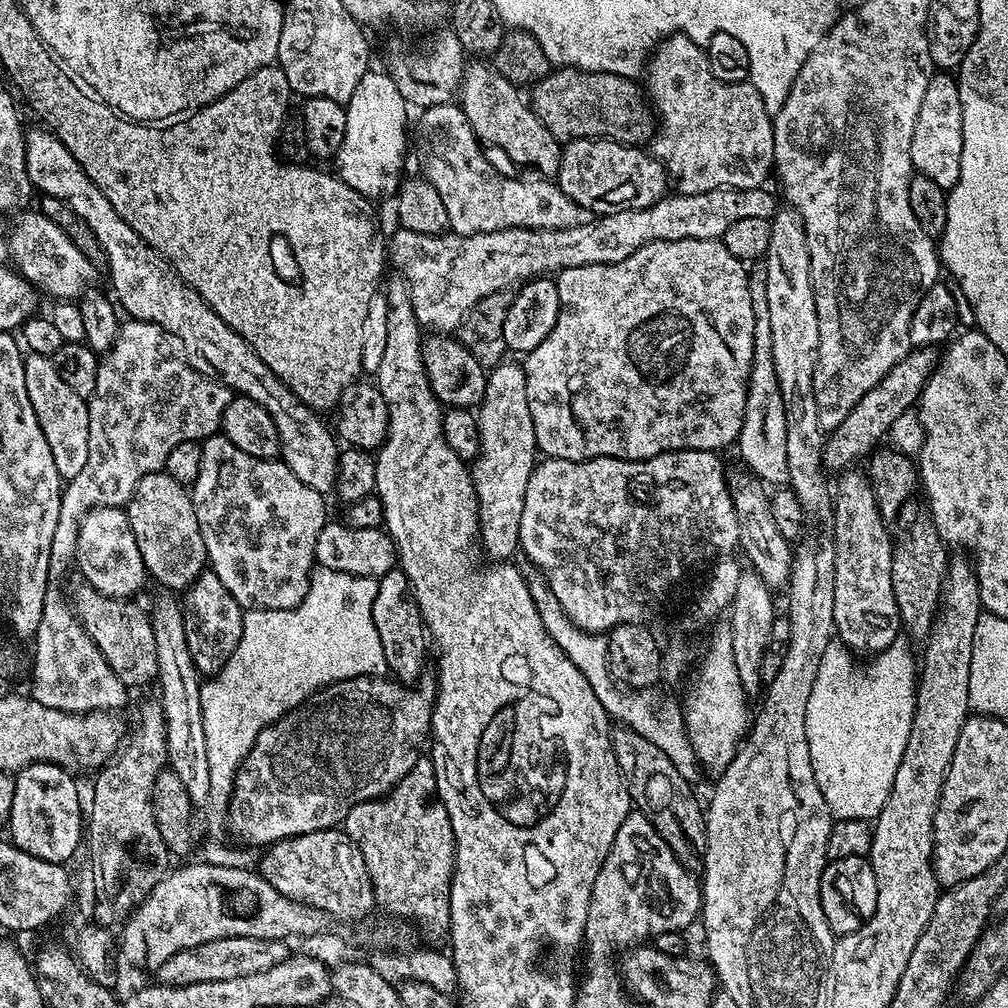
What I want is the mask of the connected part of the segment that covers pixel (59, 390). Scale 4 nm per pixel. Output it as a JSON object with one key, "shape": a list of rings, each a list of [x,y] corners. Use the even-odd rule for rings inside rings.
{"shape":[[[28,352],[24,357],[24,369],[26,394],[30,394],[30,406],[34,406],[38,426],[42,426],[46,442],[50,442],[50,454],[54,454],[54,466],[58,466],[60,479],[67,482],[78,478],[82,466],[86,466],[86,454],[90,442],[88,401],[85,397],[74,394],[70,386],[66,386],[66,381],[59,376],[51,356]]]}

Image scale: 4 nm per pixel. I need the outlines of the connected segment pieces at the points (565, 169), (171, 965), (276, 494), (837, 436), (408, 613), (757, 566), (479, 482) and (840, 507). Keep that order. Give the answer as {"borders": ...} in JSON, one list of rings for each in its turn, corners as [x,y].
{"borders":[[[[607,138],[569,140],[561,149],[556,183],[575,204],[590,209],[596,216],[644,209],[664,198],[670,178],[664,164],[640,148],[643,147]]],[[[231,936],[218,938],[214,942],[206,942],[197,948],[187,948],[174,958],[168,958],[154,976],[161,984],[197,984],[211,980],[226,978],[246,978],[246,974],[258,974],[262,970],[270,970],[270,966],[278,966],[278,962],[287,960],[290,955],[289,945],[283,940],[269,938],[259,940],[249,936]]],[[[223,434],[207,437],[207,439],[200,444],[200,449],[202,450],[202,466],[198,472],[198,478],[190,485],[190,495],[192,497],[192,505],[194,506],[194,514],[198,518],[202,542],[206,546],[210,571],[219,578],[222,582],[222,586],[226,586],[228,593],[231,594],[231,596],[240,603],[240,607],[245,610],[249,608],[290,610],[294,606],[298,606],[302,602],[302,598],[306,598],[306,594],[312,585],[312,573],[314,571],[314,565],[316,564],[316,543],[318,542],[318,534],[324,529],[326,523],[326,517],[324,517],[325,497],[318,490],[306,486],[306,482],[302,482],[298,479],[294,474],[294,470],[287,468],[283,460],[279,458],[275,460],[254,458],[250,454],[246,454],[246,450],[238,450],[238,446],[234,446],[234,442],[230,442]]],[[[913,347],[912,351],[906,354],[906,358],[902,358],[902,362],[898,362],[898,366],[891,368],[886,374],[886,378],[882,378],[882,382],[878,382],[878,386],[874,386],[866,394],[862,394],[862,398],[854,406],[854,410],[850,410],[850,414],[846,414],[846,418],[842,418],[842,422],[834,429],[831,429],[830,435],[824,444],[824,467],[829,473],[843,473],[845,470],[851,469],[855,460],[860,460],[869,455],[888,435],[888,429],[899,418],[900,415],[913,411],[914,405],[919,401],[924,384],[930,378],[930,374],[938,363],[938,352],[935,347],[917,348]]],[[[399,570],[387,572],[377,579],[376,585],[378,594],[374,594],[374,626],[378,626],[378,638],[382,638],[382,654],[386,654],[388,672],[400,682],[419,681],[422,676],[420,671],[424,668],[426,629],[406,574]]],[[[740,466],[737,472],[729,471],[728,489],[730,498],[734,502],[734,514],[738,518],[740,527],[739,551],[748,555],[751,567],[766,581],[773,590],[783,589],[788,582],[788,576],[792,572],[793,545],[778,530],[772,513],[772,501],[766,495],[766,485],[759,480],[747,467]]],[[[501,362],[487,373],[488,381],[484,387],[484,398],[478,405],[478,415],[476,416],[477,426],[480,428],[480,453],[471,465],[470,471],[472,481],[476,487],[476,497],[478,498],[478,506],[480,507],[480,534],[479,543],[482,545],[483,551],[488,552],[496,562],[508,562],[513,559],[512,555],[517,555],[520,546],[520,523],[522,522],[522,502],[526,498],[526,482],[530,482],[530,474],[535,470],[538,463],[538,449],[536,446],[536,435],[534,434],[534,418],[530,418],[530,402],[526,398],[526,374],[523,367],[519,363],[508,364],[509,362]]],[[[848,470],[839,477],[840,485],[835,485],[834,488],[834,539],[836,541],[836,561],[834,562],[834,632],[838,637],[839,643],[843,644],[849,652],[859,654],[859,652],[868,652],[867,654],[875,654],[886,650],[891,644],[897,643],[898,636],[896,631],[901,631],[902,625],[900,623],[900,611],[896,605],[896,599],[892,593],[892,553],[894,551],[894,540],[890,535],[888,537],[888,530],[886,521],[880,516],[879,508],[875,502],[874,490],[871,489],[871,482],[869,477],[862,471]]]]}

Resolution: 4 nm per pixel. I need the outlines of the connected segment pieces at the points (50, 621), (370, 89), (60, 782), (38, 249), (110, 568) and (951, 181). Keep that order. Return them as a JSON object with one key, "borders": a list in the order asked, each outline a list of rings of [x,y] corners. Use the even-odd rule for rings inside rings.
{"borders":[[[[55,600],[45,604],[42,622],[34,637],[36,653],[32,656],[31,699],[63,712],[120,710],[116,708],[127,702],[129,689],[118,678],[118,674],[110,670],[110,662],[106,662],[102,650],[98,650],[90,634],[86,634],[73,609]]],[[[369,70],[364,73],[362,82],[354,90],[354,94],[346,105],[346,138],[342,138],[342,150],[334,158],[335,175],[340,177],[346,186],[358,190],[358,194],[368,197],[373,202],[379,202],[383,196],[395,197],[400,189],[401,181],[405,179],[404,151],[408,148],[410,140],[410,124],[408,128],[408,112],[410,106],[402,98],[398,86],[387,71],[375,72]]],[[[31,764],[25,768],[21,768],[19,772],[15,773],[16,785],[14,786],[14,806],[12,812],[8,816],[6,821],[6,827],[12,831],[10,835],[11,843],[15,844],[16,847],[21,848],[26,854],[34,854],[34,858],[42,858],[46,862],[54,862],[55,864],[64,864],[68,862],[68,859],[75,854],[80,848],[80,840],[82,844],[82,837],[86,832],[86,816],[80,813],[80,792],[76,789],[77,777],[73,773],[69,772],[66,768],[59,768],[56,764]]],[[[24,210],[15,217],[12,229],[6,232],[8,252],[14,263],[15,271],[41,293],[56,296],[57,301],[72,302],[81,297],[84,289],[93,283],[92,263],[70,242],[70,238],[50,218],[38,210]],[[17,219],[17,220],[16,220]],[[41,288],[41,289],[40,289]]],[[[93,508],[81,518],[74,564],[80,567],[84,575],[83,583],[98,590],[104,596],[127,600],[135,597],[135,592],[146,581],[142,550],[130,530],[128,514],[124,508]]],[[[933,75],[932,81],[926,86],[926,98],[922,98],[922,110],[918,110],[918,122],[914,122],[910,158],[913,169],[919,175],[930,178],[930,182],[934,182],[939,188],[951,190],[960,181],[962,104],[958,98],[958,86],[951,75]]]]}

